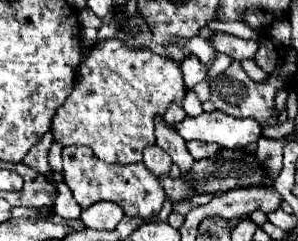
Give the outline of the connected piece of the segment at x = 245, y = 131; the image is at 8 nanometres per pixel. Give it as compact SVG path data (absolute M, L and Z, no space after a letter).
M221 111L201 113L199 117L185 117L175 125L177 133L185 141L209 141L227 149L245 147L249 143L259 141L261 125L253 119L237 119L229 117Z

